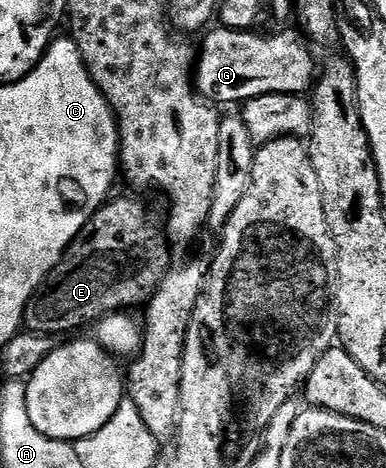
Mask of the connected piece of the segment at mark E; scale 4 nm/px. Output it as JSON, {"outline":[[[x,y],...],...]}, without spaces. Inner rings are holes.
{"outline":[[[113,200],[103,203],[91,216],[76,239],[66,247],[57,264],[51,268],[41,286],[34,291],[24,317],[25,327],[29,331],[43,334],[70,332],[81,324],[91,325],[102,317],[109,316],[111,312],[134,310],[130,308],[137,304],[138,307],[145,305],[154,289],[166,277],[168,263],[166,264],[166,248],[162,245],[163,233],[154,229],[149,210],[138,200]]]}

